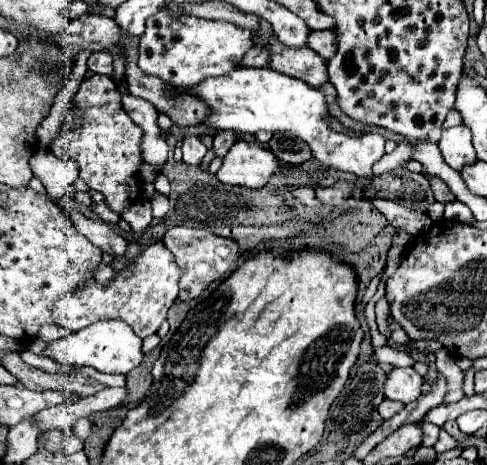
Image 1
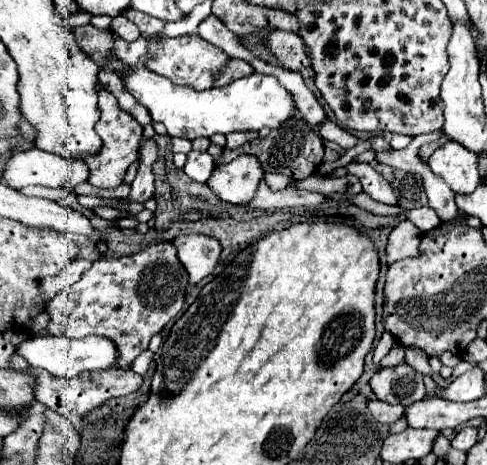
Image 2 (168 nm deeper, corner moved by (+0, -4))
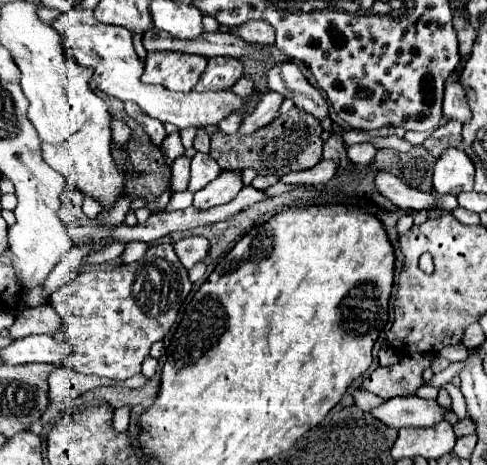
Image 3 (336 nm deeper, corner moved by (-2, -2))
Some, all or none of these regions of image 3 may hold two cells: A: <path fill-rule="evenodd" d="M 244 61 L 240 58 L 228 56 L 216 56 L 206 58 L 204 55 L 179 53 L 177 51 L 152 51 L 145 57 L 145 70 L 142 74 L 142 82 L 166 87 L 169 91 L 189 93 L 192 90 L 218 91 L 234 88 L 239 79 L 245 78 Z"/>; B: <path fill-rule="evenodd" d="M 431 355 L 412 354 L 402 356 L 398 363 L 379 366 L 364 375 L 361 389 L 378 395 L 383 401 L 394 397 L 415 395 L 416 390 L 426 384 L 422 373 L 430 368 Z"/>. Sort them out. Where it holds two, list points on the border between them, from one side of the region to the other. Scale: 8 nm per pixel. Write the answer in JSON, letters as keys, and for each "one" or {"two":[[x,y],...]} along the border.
{"A":{"two":[[208,58],[205,68],[194,86],[195,89]]},"B":"one"}

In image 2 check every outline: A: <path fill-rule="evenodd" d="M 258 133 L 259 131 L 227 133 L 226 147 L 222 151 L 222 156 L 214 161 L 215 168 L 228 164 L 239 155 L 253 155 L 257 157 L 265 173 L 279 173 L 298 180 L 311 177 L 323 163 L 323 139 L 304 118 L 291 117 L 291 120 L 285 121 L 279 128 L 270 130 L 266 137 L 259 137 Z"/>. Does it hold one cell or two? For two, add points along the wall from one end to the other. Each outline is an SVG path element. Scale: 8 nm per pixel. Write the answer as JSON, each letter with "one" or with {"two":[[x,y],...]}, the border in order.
{"A":{"two":[[258,137],[242,144],[238,148],[224,148]]}}

